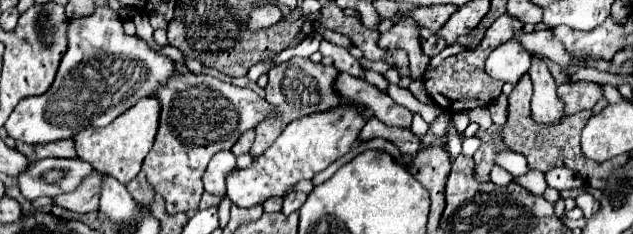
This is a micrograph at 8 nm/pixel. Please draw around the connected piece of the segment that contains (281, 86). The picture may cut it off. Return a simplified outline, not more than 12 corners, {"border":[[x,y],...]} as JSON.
{"border":[[290,58],[268,72],[278,114],[256,126],[260,156],[286,124],[346,104],[334,66]]}

